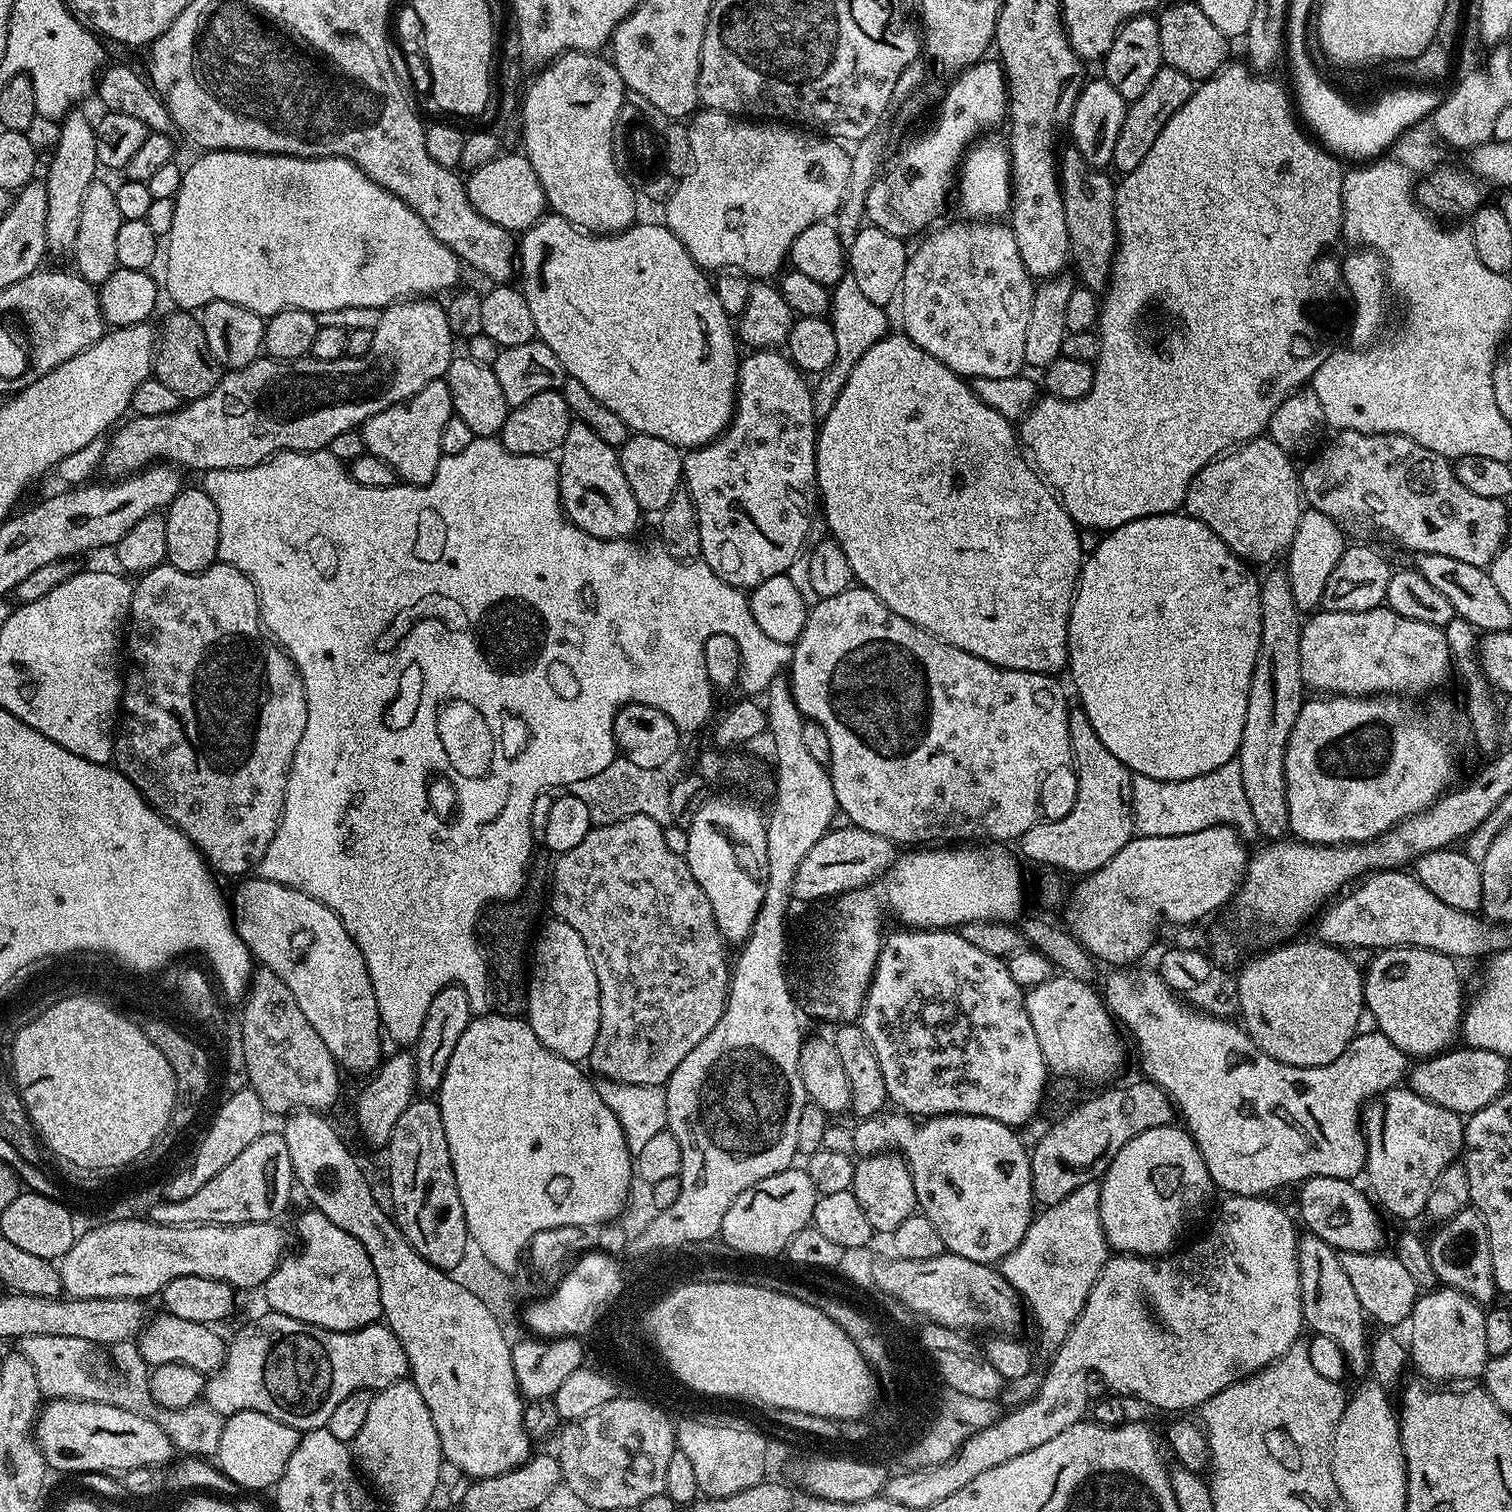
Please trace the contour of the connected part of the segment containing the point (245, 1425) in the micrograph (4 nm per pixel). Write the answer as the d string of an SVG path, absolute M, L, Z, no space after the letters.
M235 1412L224 1421L221 1442L214 1460L221 1472L238 1484L241 1490L248 1488L271 1489L282 1478L294 1446L298 1446L301 1433L296 1429L257 1412Z

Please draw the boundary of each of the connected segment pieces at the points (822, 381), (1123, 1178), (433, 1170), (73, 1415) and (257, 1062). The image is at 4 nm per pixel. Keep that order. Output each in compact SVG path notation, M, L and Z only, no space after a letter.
M846 272L843 278L833 285L830 294L830 323L837 339L838 349L835 362L831 364L827 372L817 377L818 382L812 388L814 416L818 420L820 420L820 410L818 408L822 408L822 404L828 402L828 406L824 410L824 417L833 410L838 394L842 392L843 386L848 381L850 370L857 364L861 355L870 346L874 346L874 343L880 341L884 335L887 335L889 328L885 312L887 311L881 305L870 301L870 298L863 295L863 291L859 289L858 282L855 281L851 273Z
M1172 1124L1130 1138L1108 1163L1099 1186L1100 1217L1109 1249L1116 1254L1153 1258L1171 1253L1168 1251L1176 1239L1203 1214L1214 1193L1206 1162L1202 1162L1192 1136Z
M416 1098L402 1110L394 1134L388 1140L386 1155L388 1184L392 1187L391 1211L396 1227L426 1262L435 1268L452 1269L465 1253L469 1234L452 1169L450 1146L442 1126L440 1105L435 1099Z
M48 1400L36 1418L34 1439L53 1473L125 1474L136 1468L167 1465L174 1456L170 1438L154 1421L98 1401Z
M257 967L248 982L243 1004L244 1009L240 1012L240 1018L238 1016L238 1025L241 1028L242 1050L245 1052L247 1087L251 1088L254 1094L258 1094L265 1113L272 1115L273 1112L280 1116L279 1118L287 1117L293 1110L327 1113L327 1108L334 1107L340 1096L342 1069L334 1054L326 1050L326 1042L322 1042L314 1026L310 1026L306 1014L302 1014L298 1007L298 998L294 998L294 994L286 990L286 982L282 982L282 978L278 978L278 974L274 974L269 968Z

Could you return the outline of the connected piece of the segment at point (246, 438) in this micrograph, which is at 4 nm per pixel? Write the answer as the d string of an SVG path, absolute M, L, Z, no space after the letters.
M409 298L389 304L381 311L380 321L372 334L370 350L362 358L261 358L245 368L225 371L218 386L214 386L210 394L189 399L172 412L149 416L133 415L132 420L125 419L111 433L112 441L107 441L102 472L108 475L105 477L119 478L139 472L157 462L167 462L181 469L193 468L197 474L203 474L223 468L249 468L255 464L263 464L277 452L318 452L327 449L344 431L359 429L374 414L382 414L382 410L418 394L422 386L447 377L454 355L454 335L445 305L435 304L436 302L432 298Z

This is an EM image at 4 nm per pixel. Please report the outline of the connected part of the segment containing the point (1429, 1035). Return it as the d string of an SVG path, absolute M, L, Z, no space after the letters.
M1381 948L1373 956L1376 957L1369 962L1368 972L1366 968L1363 973L1364 1003L1370 1015L1377 1019L1379 1032L1386 1034L1386 1038L1390 1038L1390 1042L1394 1042L1394 1046L1398 1046L1398 1050L1402 1050L1409 1058L1427 1058L1445 1051L1453 1043L1451 1040L1455 1036L1457 1039L1462 1028L1462 1017L1466 1011L1466 996L1464 1000L1464 988L1460 985L1460 972L1456 969L1457 961L1446 954L1438 954L1434 950L1426 950L1425 948Z

